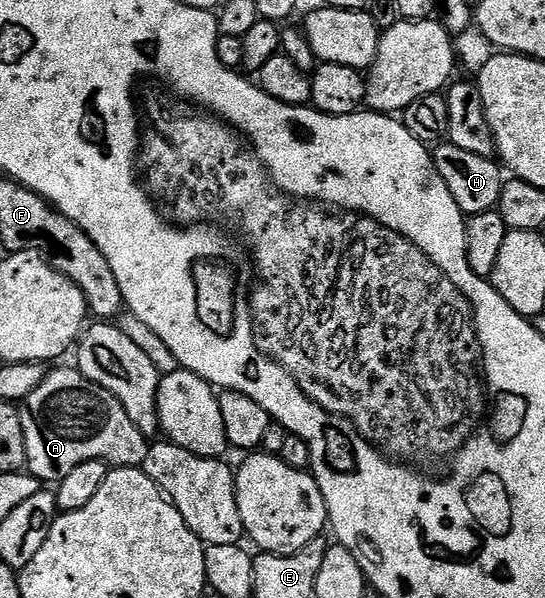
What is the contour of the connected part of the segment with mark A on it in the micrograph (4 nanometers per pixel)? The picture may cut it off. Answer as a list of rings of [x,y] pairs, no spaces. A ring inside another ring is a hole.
[[[57,369],[46,372],[43,383],[27,395],[27,399],[20,406],[23,419],[23,439],[25,440],[25,463],[28,472],[41,480],[42,483],[56,483],[62,481],[79,463],[88,461],[103,461],[110,467],[124,467],[135,469],[144,466],[150,442],[141,434],[139,427],[131,423],[131,415],[123,411],[123,403],[111,395],[99,383],[87,379],[80,369]]]

